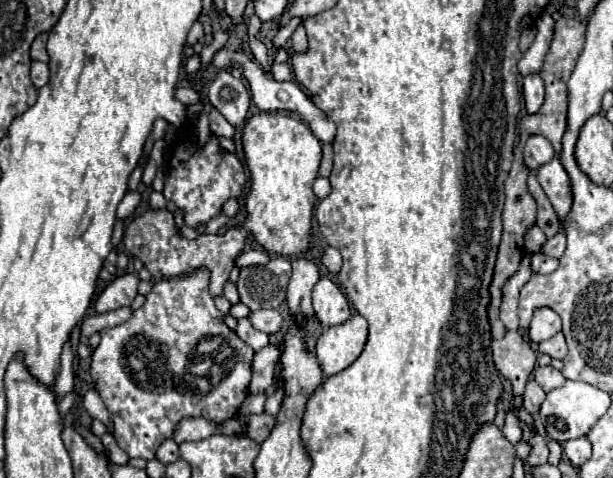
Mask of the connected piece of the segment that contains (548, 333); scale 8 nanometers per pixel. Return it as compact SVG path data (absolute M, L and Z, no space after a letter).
M540 307L534 311L532 323L530 323L530 339L534 343L550 339L560 329L562 329L562 321L560 321L560 315L556 315L556 311L552 311L550 307Z

